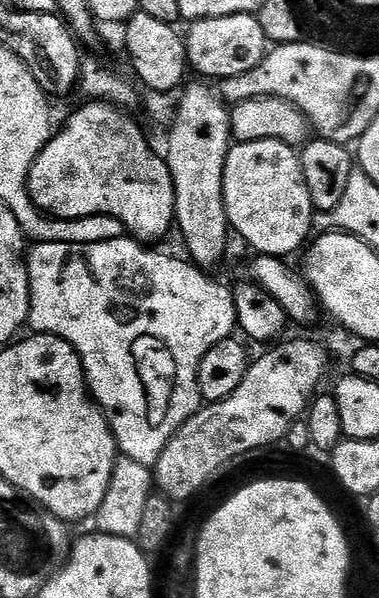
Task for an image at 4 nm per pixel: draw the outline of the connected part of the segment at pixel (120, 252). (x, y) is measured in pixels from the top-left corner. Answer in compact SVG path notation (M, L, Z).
M126 236L116 238L115 240L103 240L99 244L59 244L58 242L39 242L36 243L28 251L27 265L29 267L29 287L31 288L31 312L29 313L28 325L32 327L38 334L54 334L63 340L67 340L67 344L71 344L71 348L75 348L75 352L81 357L81 363L85 369L85 380L89 384L89 393L93 395L93 401L105 411L105 417L109 420L109 426L113 430L113 435L117 441L117 449L122 455L131 460L139 460L139 464L150 468L156 467L157 461L163 456L163 448L167 448L167 444L171 440L171 436L175 436L175 432L179 432L179 428L185 423L192 414L197 413L201 409L203 403L201 401L201 393L199 392L199 384L197 383L197 373L199 372L199 364L203 360L203 356L207 356L207 352L211 352L211 348L215 348L215 344L219 344L223 339L230 337L238 329L237 313L235 312L235 300L233 299L233 290L230 287L220 286L217 282L212 282L210 275L204 270L200 270L198 266L194 266L192 262L184 257L172 258L169 254L160 254L157 248L150 248L148 245L142 244L132 237Z

